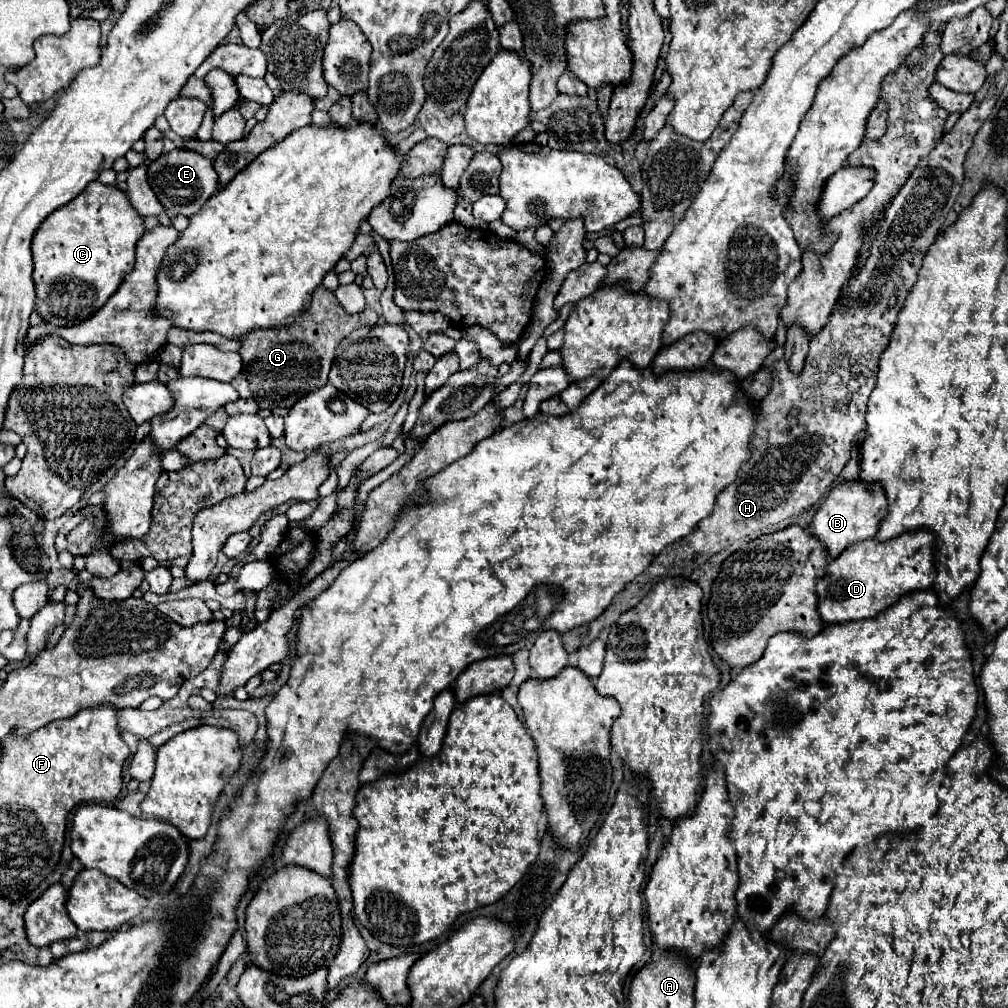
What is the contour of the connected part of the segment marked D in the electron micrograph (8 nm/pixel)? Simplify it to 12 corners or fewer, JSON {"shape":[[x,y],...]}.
{"shape":[[936,534],[872,538],[816,586],[826,624],[872,618],[936,580]]}

